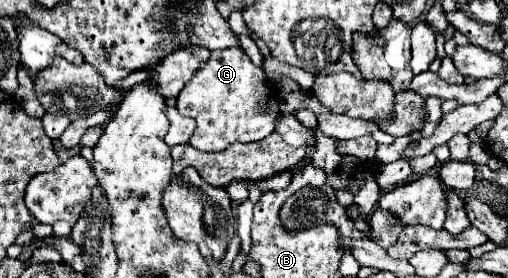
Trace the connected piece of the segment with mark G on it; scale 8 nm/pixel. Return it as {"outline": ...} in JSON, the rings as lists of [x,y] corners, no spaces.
{"outline":[[[242,49],[212,51],[210,61],[202,63],[198,73],[184,85],[176,107],[182,115],[196,119],[197,127],[190,143],[206,153],[270,135],[270,131],[274,131],[274,117],[280,115],[278,93],[268,87],[264,71],[258,69]]]}

